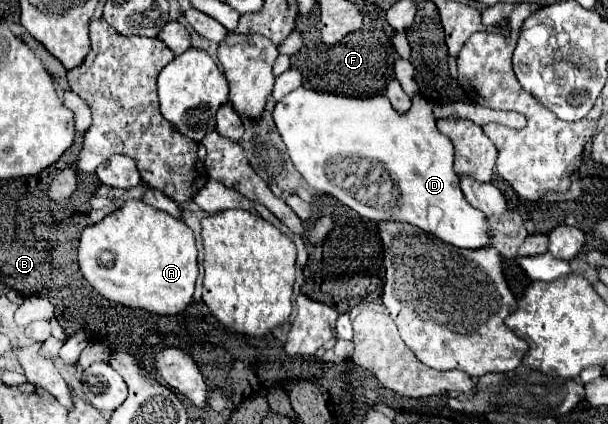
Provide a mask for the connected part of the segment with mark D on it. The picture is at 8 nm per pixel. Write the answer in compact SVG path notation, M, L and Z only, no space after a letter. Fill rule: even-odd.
M298 87L288 93L284 101L276 103L272 119L294 167L308 185L332 197L340 197L344 205L364 219L376 223L388 219L406 221L436 235L444 243L462 249L492 247L486 215L464 199L464 193L458 187L458 175L452 169L452 143L436 129L432 103L424 97L416 95L412 99L412 109L398 115L384 95L354 99ZM348 157L352 157L352 161L376 161L398 189L396 205L390 205L388 209L364 209L364 201L344 197L344 185L336 181L332 165L340 165L340 161L348 161Z

